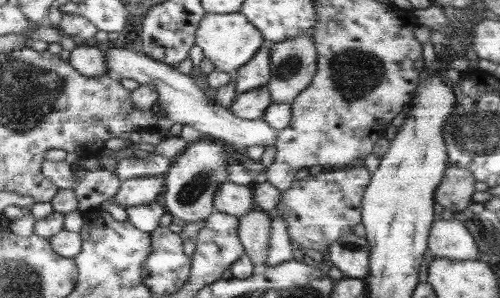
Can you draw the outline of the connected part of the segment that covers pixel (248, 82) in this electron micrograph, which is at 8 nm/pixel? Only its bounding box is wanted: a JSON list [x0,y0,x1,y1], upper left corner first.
[231,43,271,94]

